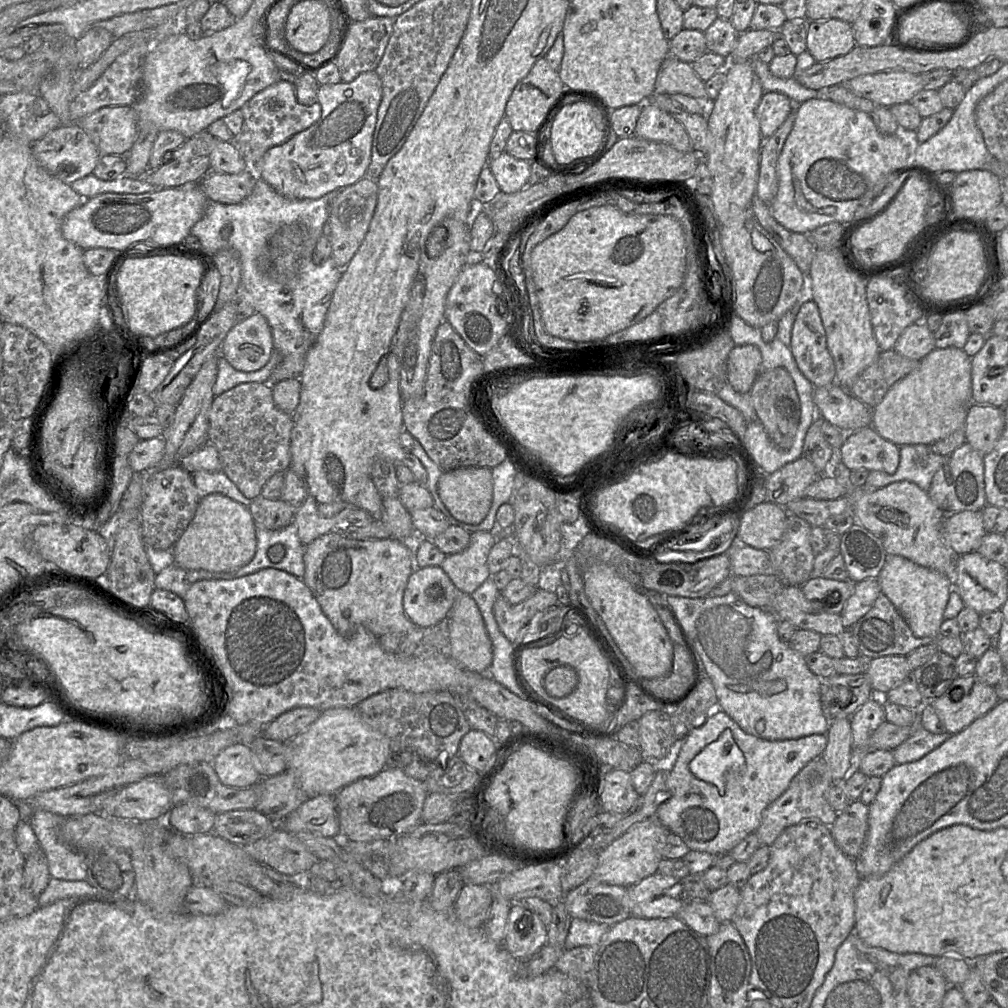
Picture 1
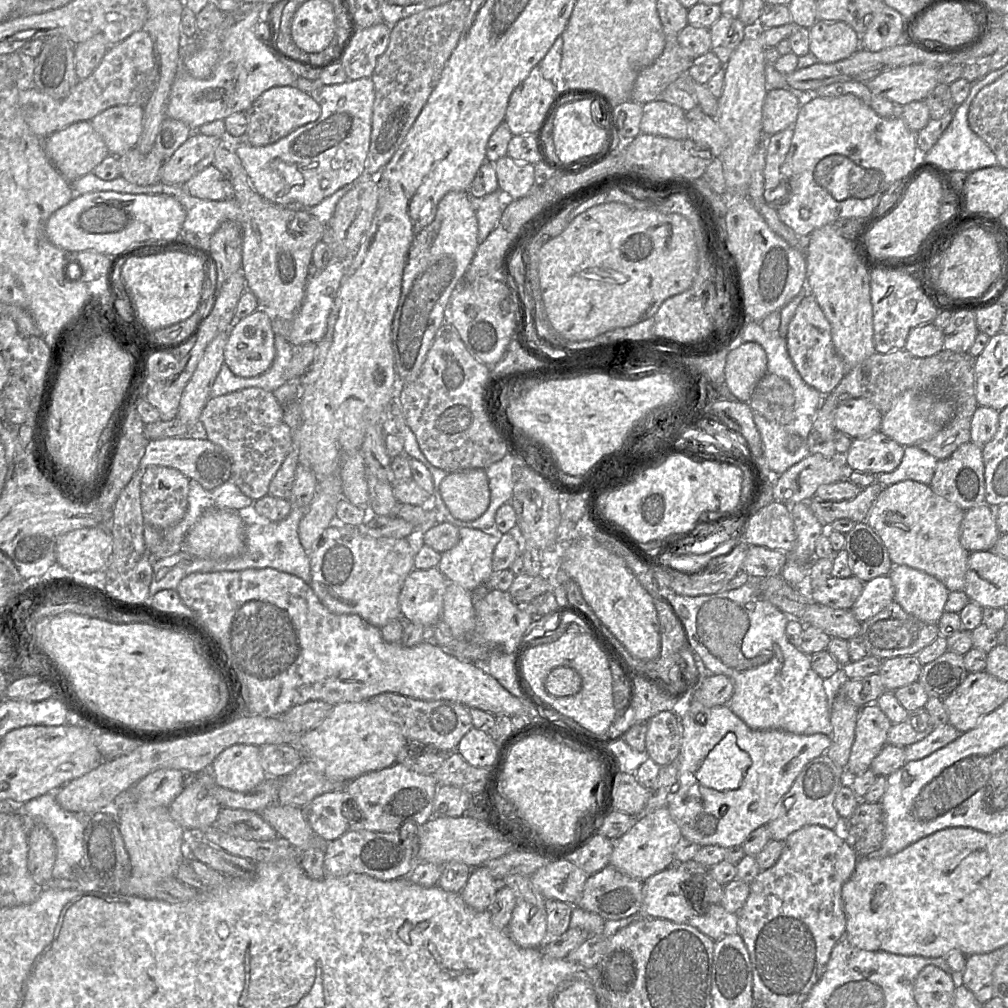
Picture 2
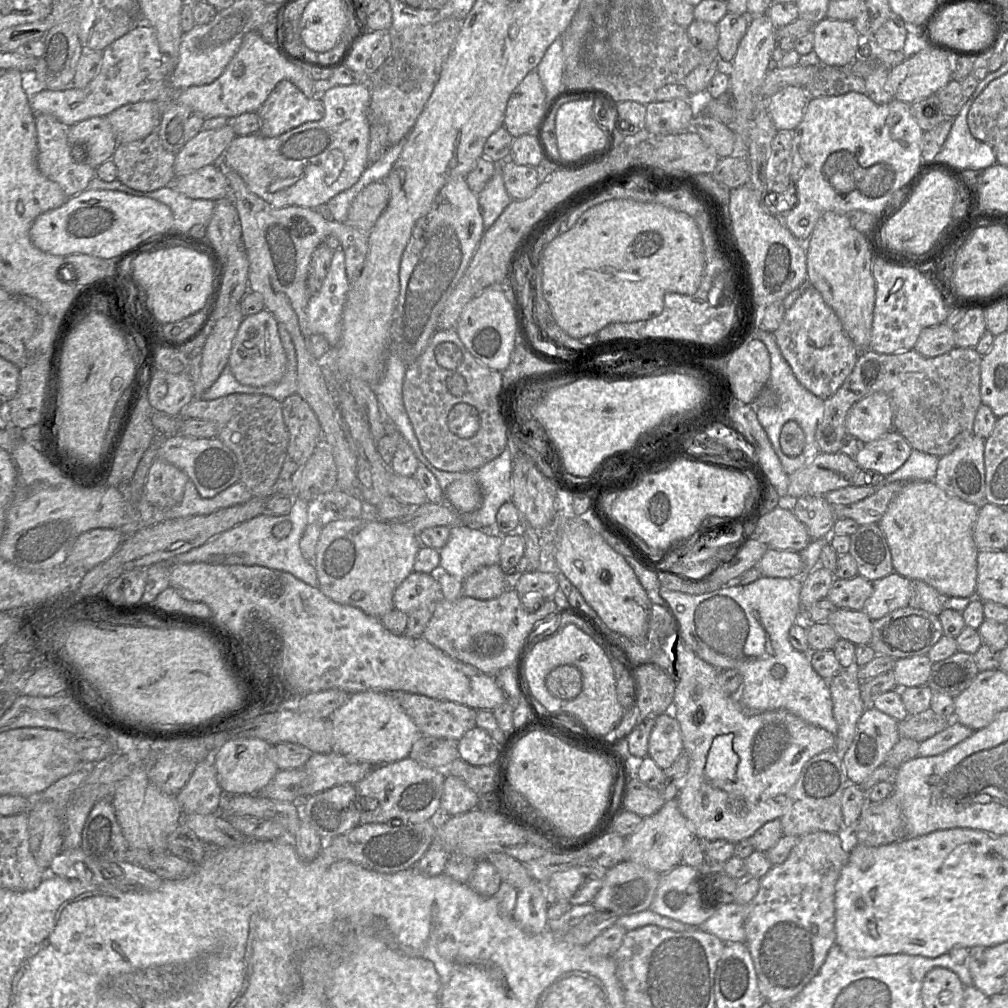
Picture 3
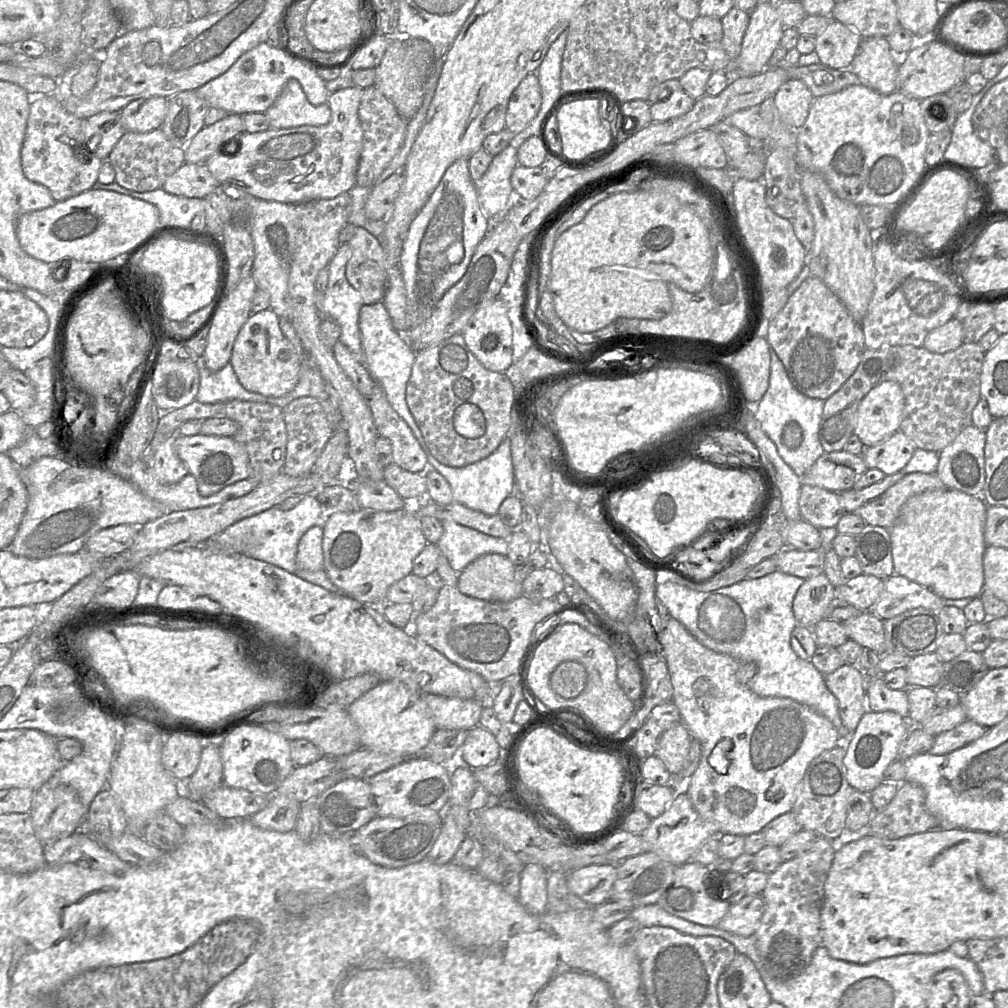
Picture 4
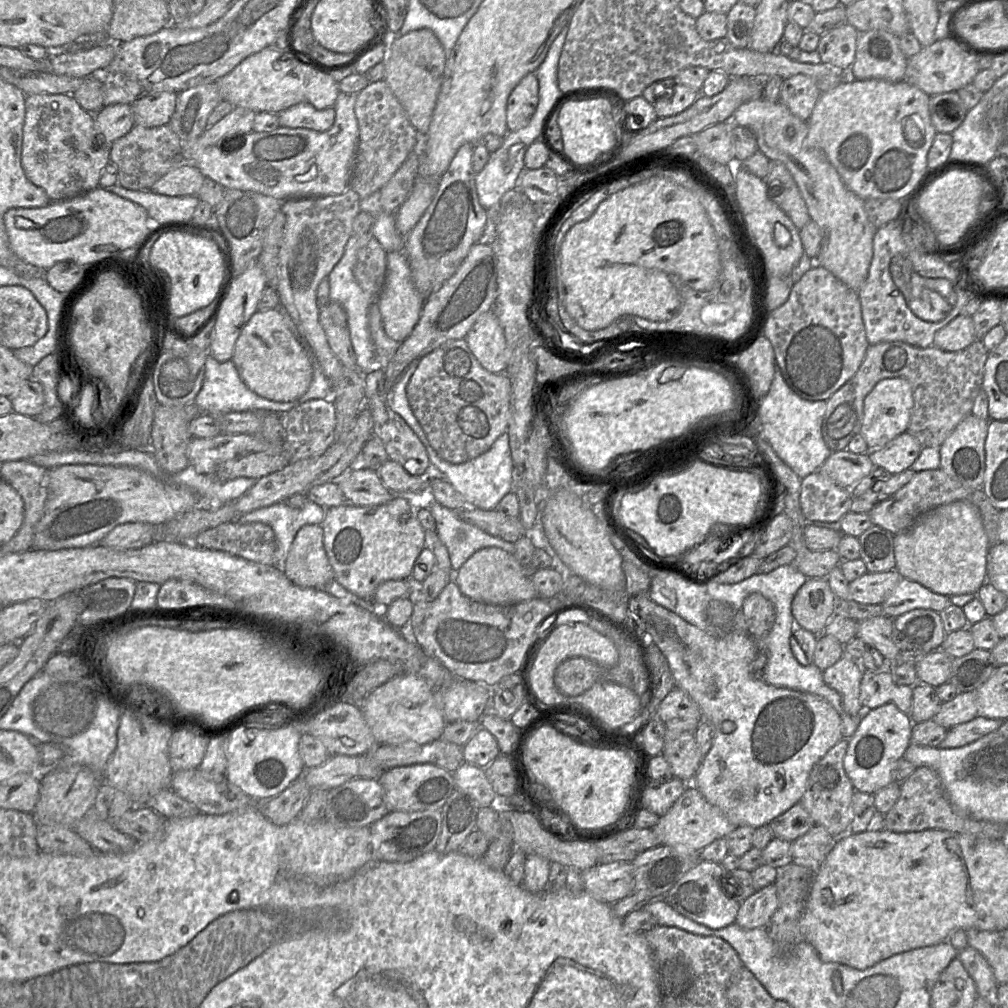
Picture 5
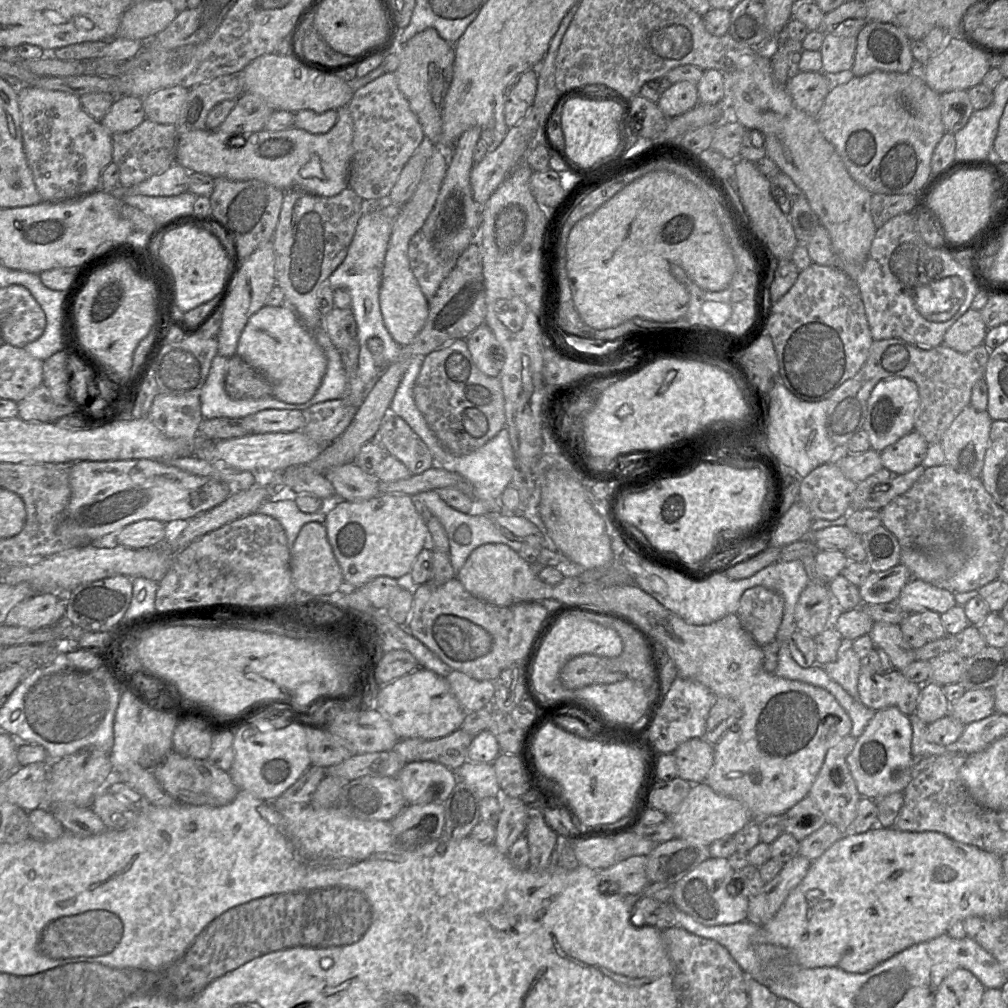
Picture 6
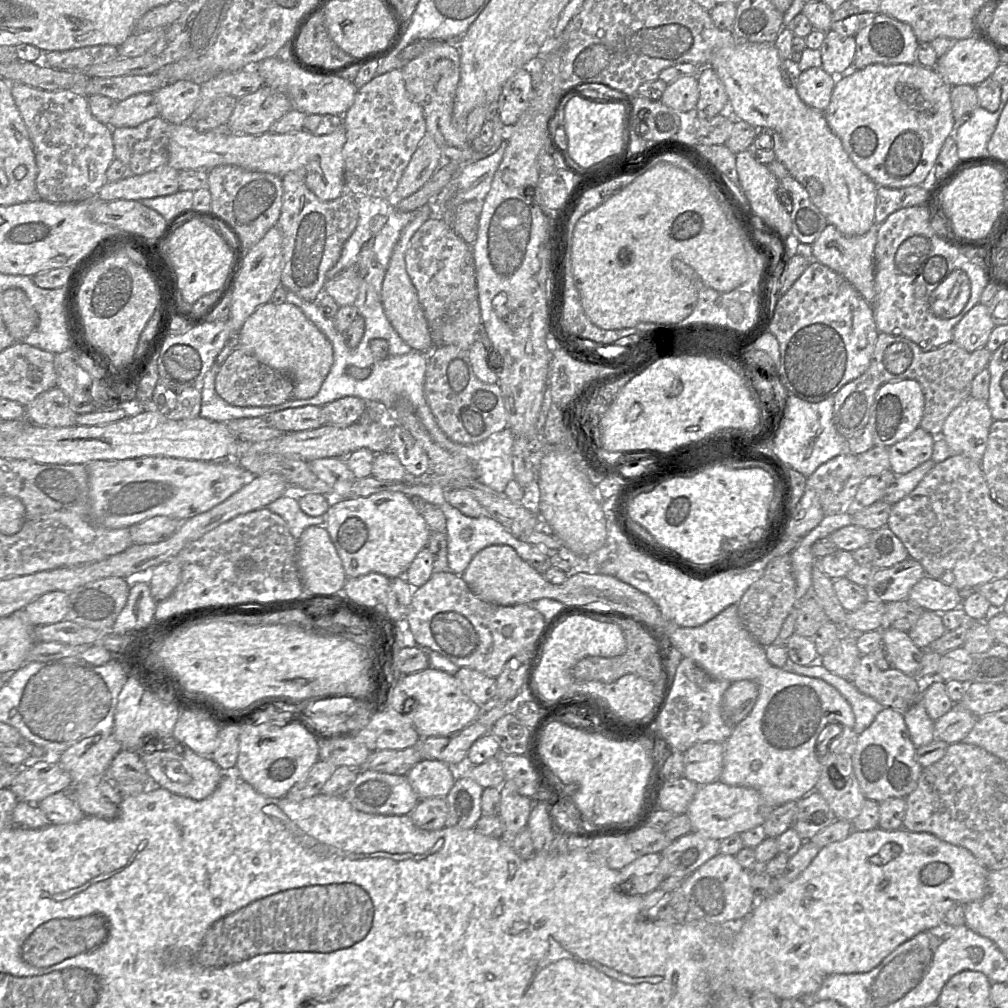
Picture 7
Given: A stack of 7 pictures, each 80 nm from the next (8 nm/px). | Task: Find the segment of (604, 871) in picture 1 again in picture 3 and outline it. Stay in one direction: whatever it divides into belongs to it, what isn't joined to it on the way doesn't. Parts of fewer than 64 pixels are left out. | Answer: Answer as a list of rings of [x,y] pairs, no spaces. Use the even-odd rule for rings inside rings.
[[[678,800],[667,801],[655,814],[644,818],[642,826],[626,838],[625,860],[641,864],[660,874],[682,863],[685,847],[694,839],[689,823],[681,813]]]

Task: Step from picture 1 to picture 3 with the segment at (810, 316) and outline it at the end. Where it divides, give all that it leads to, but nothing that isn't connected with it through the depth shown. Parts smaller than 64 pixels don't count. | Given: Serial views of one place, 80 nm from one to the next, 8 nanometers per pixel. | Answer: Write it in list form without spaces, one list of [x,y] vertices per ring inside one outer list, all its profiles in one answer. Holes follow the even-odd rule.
[[[812,285],[785,311],[773,334],[799,383],[823,400],[831,397],[851,374],[861,352],[845,333],[833,309]]]

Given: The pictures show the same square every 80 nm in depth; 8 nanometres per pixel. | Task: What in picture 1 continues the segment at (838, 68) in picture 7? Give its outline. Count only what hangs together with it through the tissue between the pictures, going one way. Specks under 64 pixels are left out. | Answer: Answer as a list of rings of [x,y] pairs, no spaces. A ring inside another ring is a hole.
[[[840,19],[808,22],[807,51],[816,62],[848,54],[856,46],[852,25]]]

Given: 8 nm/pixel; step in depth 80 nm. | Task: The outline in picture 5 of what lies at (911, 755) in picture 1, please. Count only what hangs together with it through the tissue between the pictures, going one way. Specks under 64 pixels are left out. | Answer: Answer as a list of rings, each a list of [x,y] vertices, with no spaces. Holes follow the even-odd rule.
[[[976,717],[966,723],[954,726],[947,731],[944,740],[939,748],[959,748],[966,746],[981,737],[997,730],[1004,720]]]

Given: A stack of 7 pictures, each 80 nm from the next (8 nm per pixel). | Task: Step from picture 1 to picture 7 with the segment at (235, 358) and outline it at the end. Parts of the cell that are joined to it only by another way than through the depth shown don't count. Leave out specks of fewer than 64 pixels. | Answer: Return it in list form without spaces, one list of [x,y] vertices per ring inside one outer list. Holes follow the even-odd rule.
[[[265,303],[246,319],[237,333],[237,346],[252,353],[269,367],[289,374],[294,382],[293,399],[314,397],[333,364],[333,348],[328,338],[304,312],[292,303]]]

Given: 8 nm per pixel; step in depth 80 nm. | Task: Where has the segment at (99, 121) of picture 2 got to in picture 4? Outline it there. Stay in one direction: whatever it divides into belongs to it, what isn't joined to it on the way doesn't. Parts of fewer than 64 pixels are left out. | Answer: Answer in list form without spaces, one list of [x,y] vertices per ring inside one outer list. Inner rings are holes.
[[[156,96],[133,100],[120,110],[125,131],[145,133],[161,128],[167,113],[167,98]]]

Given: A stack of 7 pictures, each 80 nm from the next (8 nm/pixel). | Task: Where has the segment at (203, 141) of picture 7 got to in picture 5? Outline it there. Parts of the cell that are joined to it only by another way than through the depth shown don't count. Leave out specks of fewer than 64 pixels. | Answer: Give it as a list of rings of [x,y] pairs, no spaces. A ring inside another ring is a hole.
[[[339,94],[335,105],[335,122],[325,132],[307,128],[279,127],[269,132],[251,131],[244,135],[222,141],[221,147],[212,145],[200,147],[197,139],[186,144],[186,162],[193,163],[204,177],[211,178],[225,189],[253,191],[271,196],[279,201],[306,197],[335,196],[344,193],[350,187],[352,168],[359,142],[359,126],[355,115],[355,94]],[[312,165],[317,166],[317,176],[305,175]]]

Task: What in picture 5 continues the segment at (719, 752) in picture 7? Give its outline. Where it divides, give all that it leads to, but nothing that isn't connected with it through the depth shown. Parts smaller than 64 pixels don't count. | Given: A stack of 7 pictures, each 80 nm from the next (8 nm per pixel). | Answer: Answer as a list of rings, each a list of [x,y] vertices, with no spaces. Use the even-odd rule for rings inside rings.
[[[691,731],[683,732],[668,741],[662,756],[669,764],[673,776],[682,781],[692,781],[702,761],[701,751]]]

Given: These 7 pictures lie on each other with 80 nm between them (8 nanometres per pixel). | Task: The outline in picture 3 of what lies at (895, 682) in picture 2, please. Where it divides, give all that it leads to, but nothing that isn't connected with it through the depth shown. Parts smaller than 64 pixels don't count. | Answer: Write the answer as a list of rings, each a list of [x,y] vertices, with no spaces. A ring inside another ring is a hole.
[[[927,655],[896,659],[892,671],[894,672],[897,690],[926,685],[932,664]]]

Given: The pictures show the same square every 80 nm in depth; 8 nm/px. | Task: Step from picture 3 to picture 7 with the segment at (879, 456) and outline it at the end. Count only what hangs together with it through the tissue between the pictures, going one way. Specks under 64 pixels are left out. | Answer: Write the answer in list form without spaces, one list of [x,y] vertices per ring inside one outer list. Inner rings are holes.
[[[918,427],[905,439],[888,448],[890,470],[906,474],[931,459],[936,437]]]

